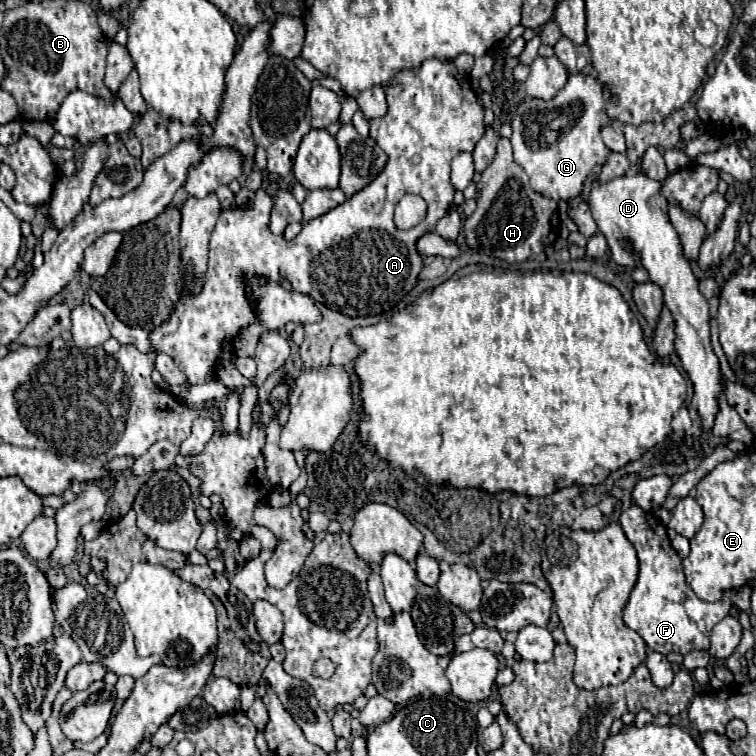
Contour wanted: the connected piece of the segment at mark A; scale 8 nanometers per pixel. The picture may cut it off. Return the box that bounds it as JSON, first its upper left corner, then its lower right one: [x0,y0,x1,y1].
[150,59,484,385]

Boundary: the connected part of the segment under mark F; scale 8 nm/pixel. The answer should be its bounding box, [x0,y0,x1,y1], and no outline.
[620,505,730,655]

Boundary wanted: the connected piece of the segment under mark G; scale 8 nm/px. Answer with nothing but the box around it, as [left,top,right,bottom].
[512,75,612,199]

